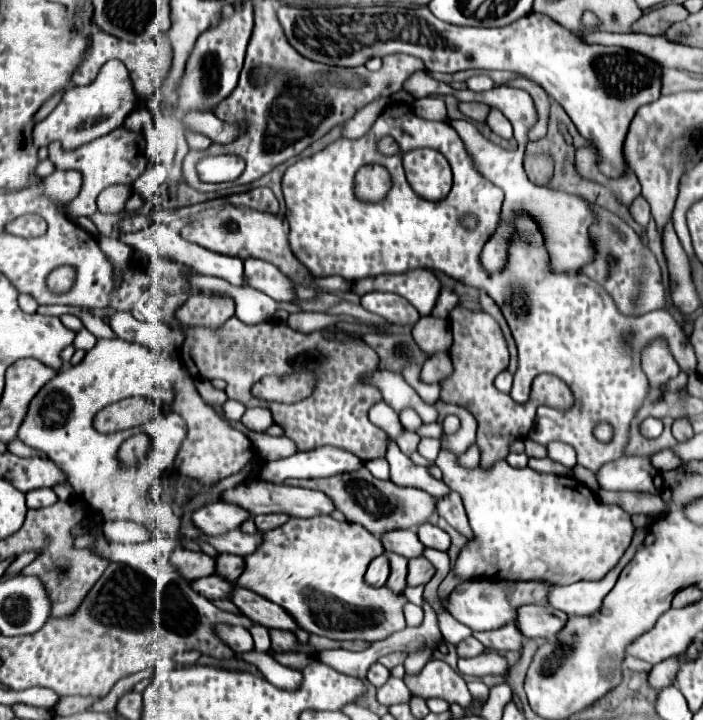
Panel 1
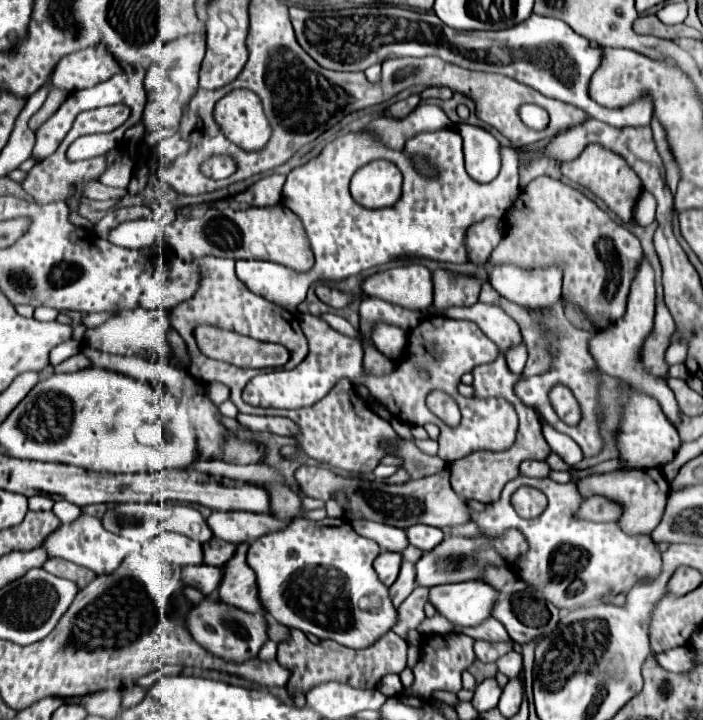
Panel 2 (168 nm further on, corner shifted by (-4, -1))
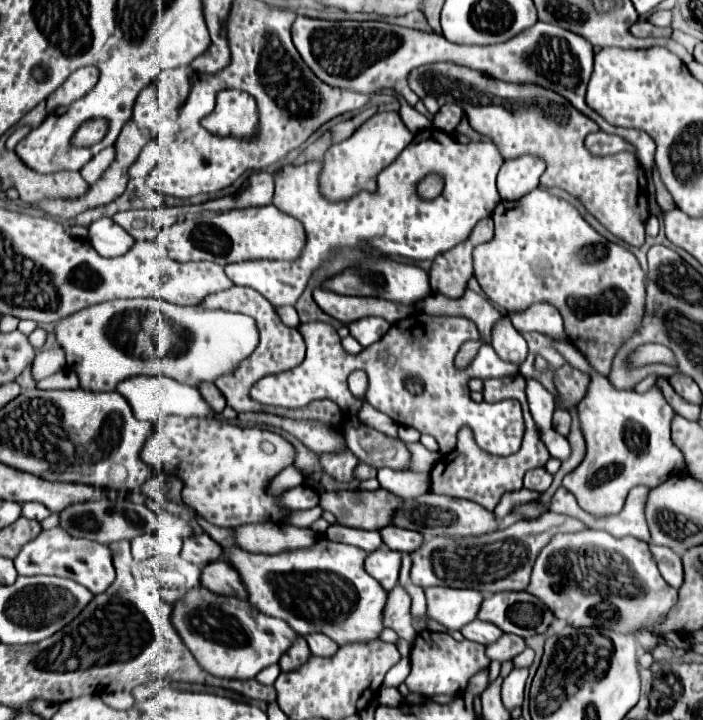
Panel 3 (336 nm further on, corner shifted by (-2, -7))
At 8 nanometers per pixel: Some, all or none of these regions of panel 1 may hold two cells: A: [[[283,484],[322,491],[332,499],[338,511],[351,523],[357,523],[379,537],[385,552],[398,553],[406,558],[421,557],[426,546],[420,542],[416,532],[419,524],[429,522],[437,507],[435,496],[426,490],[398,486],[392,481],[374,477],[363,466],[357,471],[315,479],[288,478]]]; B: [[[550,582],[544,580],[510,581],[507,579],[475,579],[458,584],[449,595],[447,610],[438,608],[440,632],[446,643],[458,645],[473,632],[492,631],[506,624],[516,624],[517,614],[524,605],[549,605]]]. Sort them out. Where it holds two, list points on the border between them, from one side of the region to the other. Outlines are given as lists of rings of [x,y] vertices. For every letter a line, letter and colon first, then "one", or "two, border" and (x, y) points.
A: two, border (413, 529), (410, 527), (395, 528), (384, 532), (379, 538)
B: two, border (446, 610), (460, 622), (473, 631)

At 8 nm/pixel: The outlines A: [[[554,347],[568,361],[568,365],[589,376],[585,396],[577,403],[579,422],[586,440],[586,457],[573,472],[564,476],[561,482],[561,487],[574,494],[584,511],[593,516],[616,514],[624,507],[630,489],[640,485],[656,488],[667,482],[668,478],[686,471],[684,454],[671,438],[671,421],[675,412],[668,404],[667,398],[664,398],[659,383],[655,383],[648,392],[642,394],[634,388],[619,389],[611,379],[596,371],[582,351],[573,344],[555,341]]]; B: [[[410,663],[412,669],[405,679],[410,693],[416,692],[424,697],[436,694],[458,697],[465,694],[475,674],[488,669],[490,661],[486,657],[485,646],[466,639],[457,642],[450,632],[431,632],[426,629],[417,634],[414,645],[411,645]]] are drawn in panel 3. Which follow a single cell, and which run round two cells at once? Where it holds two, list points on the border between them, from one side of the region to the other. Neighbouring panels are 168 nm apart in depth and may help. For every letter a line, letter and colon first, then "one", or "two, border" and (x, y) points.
A: one
B: one

